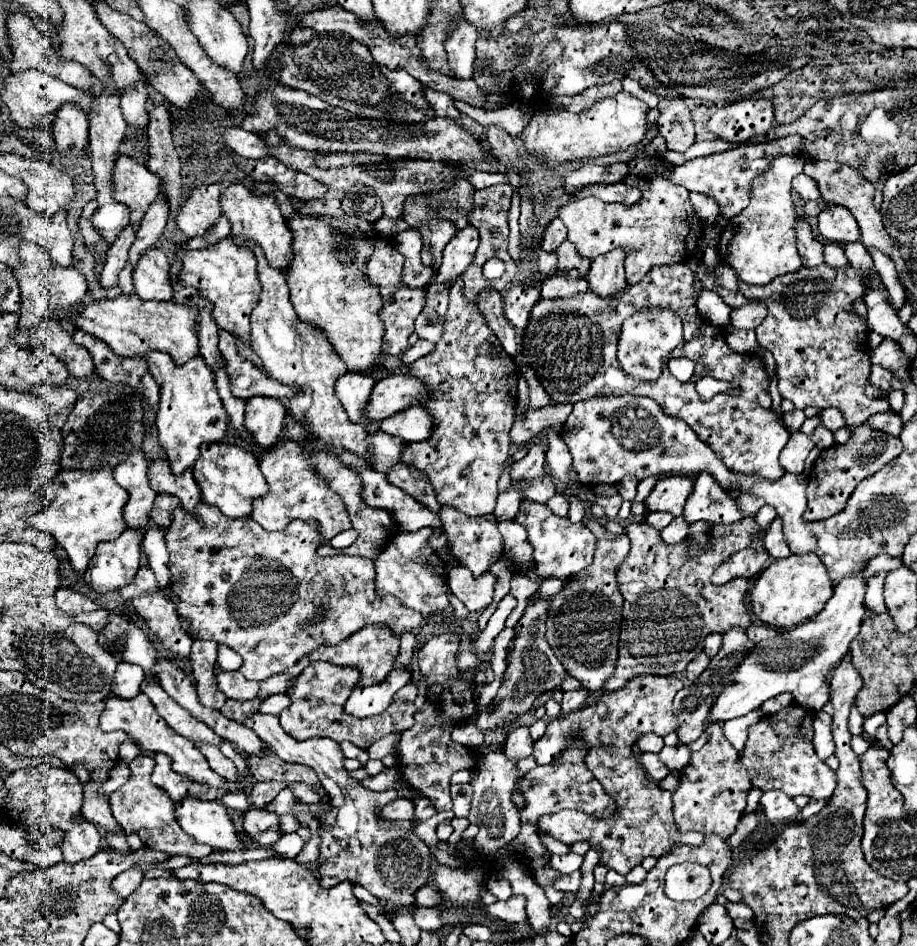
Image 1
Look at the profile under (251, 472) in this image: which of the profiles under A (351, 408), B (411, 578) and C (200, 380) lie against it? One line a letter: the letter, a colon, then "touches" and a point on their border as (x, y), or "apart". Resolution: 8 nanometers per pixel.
A: apart
B: apart
C: touches (199, 449)

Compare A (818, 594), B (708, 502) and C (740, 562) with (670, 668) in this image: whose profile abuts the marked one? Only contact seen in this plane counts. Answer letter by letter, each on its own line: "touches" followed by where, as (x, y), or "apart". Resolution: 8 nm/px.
A: touches (749, 601)
B: touches (736, 520)
C: touches (730, 556)

